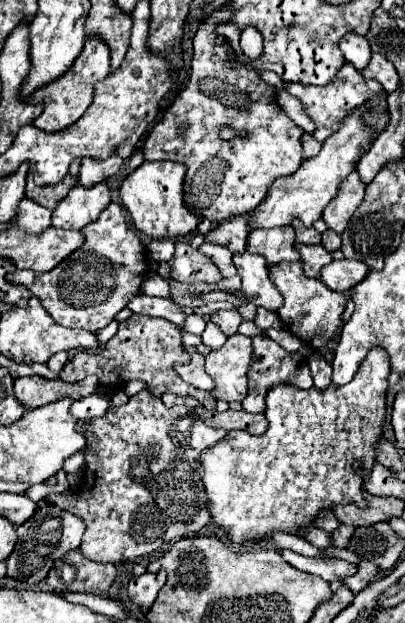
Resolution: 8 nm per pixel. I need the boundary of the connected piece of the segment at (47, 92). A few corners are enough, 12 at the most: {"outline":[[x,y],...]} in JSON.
{"outline":[[88,37],[66,75],[28,99],[34,125],[56,133],[88,109],[110,73],[108,45]]}

